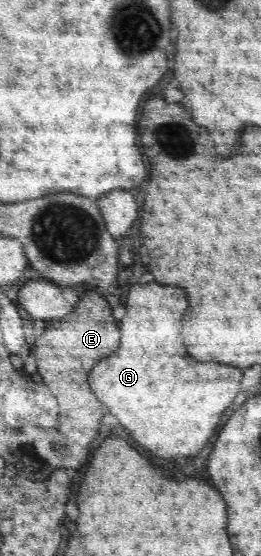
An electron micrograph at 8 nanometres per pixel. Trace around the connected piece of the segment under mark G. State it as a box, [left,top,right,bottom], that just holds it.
[87,285,242,459]

